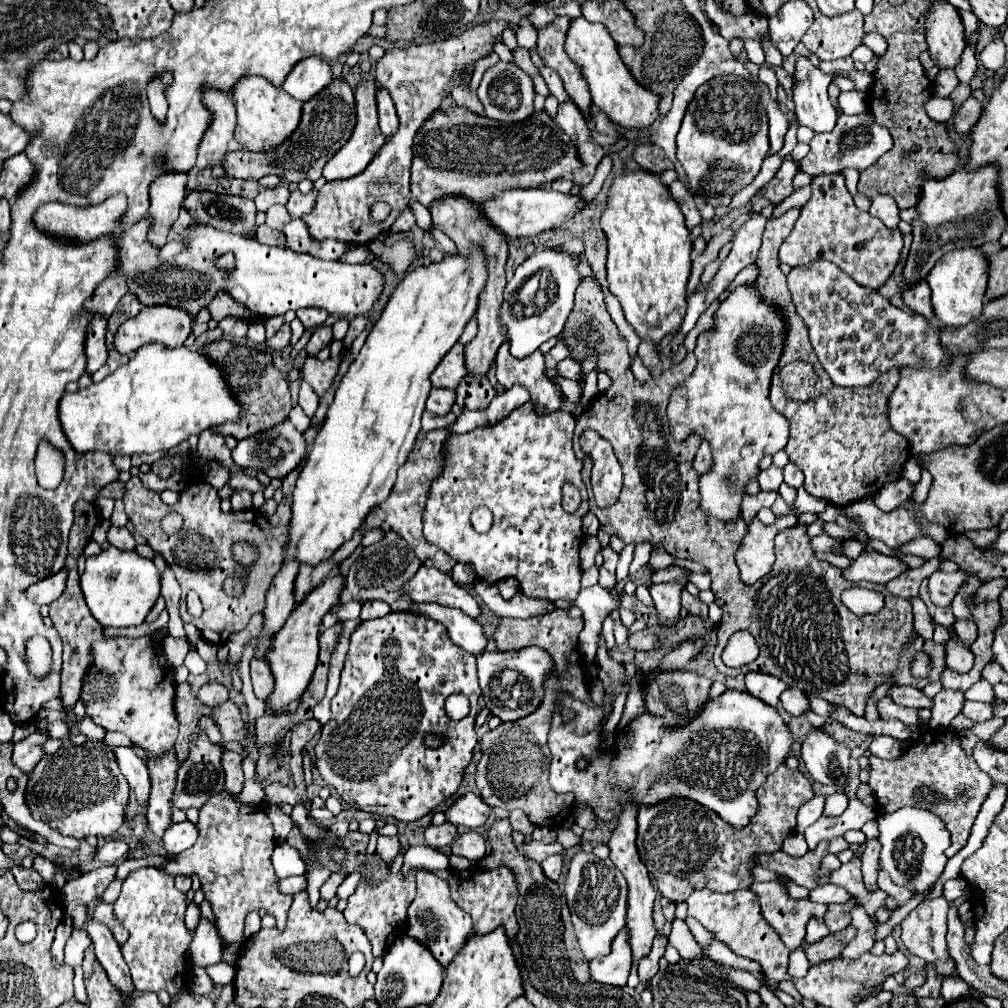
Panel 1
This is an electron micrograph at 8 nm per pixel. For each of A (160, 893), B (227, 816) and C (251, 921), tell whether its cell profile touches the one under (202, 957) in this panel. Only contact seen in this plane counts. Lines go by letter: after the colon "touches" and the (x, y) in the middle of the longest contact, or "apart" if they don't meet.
A: touches (188, 950)
B: touches (218, 934)
C: apart

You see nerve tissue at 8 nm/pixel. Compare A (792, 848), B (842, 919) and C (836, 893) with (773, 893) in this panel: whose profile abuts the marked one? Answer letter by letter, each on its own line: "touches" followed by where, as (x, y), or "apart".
A: apart
B: touches (825, 911)
C: touches (817, 901)

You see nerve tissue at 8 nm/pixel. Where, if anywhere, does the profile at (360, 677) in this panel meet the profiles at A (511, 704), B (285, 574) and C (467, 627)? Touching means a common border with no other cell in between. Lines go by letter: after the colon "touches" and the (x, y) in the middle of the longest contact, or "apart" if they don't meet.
A: touches (477, 674)
B: apart
C: touches (445, 630)

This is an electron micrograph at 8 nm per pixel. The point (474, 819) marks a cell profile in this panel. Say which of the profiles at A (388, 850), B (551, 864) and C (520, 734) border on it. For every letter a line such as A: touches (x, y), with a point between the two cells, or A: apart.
A: apart
B: apart
C: touches (484, 801)

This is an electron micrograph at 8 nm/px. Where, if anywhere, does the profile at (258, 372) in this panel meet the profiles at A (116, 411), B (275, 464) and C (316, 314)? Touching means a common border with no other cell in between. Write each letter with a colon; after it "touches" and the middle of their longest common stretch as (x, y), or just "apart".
A: touches (229, 388)
B: touches (264, 431)
C: apart

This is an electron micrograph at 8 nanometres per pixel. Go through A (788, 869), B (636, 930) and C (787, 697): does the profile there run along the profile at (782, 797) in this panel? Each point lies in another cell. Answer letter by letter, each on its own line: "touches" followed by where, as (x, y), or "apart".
A: touches (765, 854)
B: touches (636, 844)
C: apart

